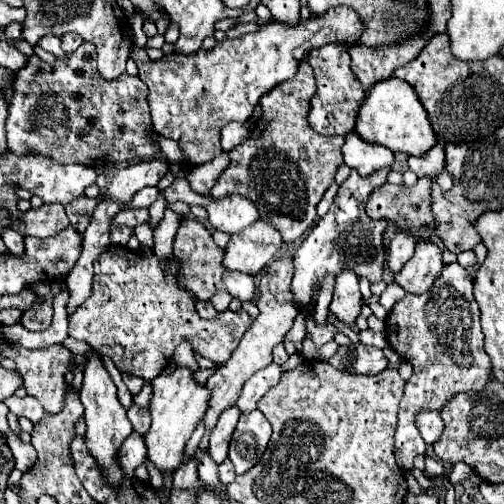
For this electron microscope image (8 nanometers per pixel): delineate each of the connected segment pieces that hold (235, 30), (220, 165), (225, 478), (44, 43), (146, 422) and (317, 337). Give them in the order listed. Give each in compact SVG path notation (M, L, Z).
M239 22L231 30L227 30L227 36L229 38L235 38L235 36L243 36L243 34L255 32L255 30L257 30L257 24L255 22Z
M223 152L221 156L213 158L211 162L205 162L201 166L193 166L187 172L187 180L189 180L191 188L197 194L209 194L209 190L213 188L213 184L217 182L219 174L225 170L227 164L229 164L229 158L227 158L227 152Z
M225 460L225 462L219 466L219 482L221 482L223 486L227 486L227 484L231 484L233 480L235 480L235 468L233 468L231 460Z
M53 35L44 36L37 42L37 45L39 45L45 51L54 54L56 57L65 58L66 53L59 46L61 40L60 38L55 37L56 36Z
M131 404L129 410L127 410L127 416L129 416L129 420L131 420L131 424L133 424L133 428L135 428L137 434L145 436L149 432L149 426L151 426L151 414L149 414L149 410L139 408L137 404Z
M313 316L307 318L307 332L309 332L309 336L311 336L311 340L315 342L317 348L321 348L321 346L327 344L329 340L333 340L333 336L337 334L337 330L335 330L333 324L327 324L327 326L319 328L319 326L313 322Z

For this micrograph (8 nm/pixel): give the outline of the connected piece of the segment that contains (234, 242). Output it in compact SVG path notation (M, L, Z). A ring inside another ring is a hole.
M259 218L249 226L249 230L241 230L241 234L231 236L225 248L223 266L227 270L255 276L269 264L269 260L275 258L281 244L281 234Z

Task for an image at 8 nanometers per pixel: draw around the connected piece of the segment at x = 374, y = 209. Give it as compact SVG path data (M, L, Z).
M419 178L415 186L405 186L405 184L383 184L381 188L373 190L367 202L367 216L371 220L385 220L389 224L395 224L401 228L401 232L413 236L417 242L419 240L431 240L435 234L435 218L431 212L431 178Z

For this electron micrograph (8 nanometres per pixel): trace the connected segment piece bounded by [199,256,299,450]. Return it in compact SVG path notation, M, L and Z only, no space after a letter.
M281 256L277 260L273 260L259 278L257 284L257 308L259 308L259 316L253 320L253 324L247 328L247 332L241 338L239 348L233 352L233 356L207 380L207 388L211 390L211 402L209 402L209 410L203 418L205 424L205 436L199 444L201 450L207 450L209 444L209 434L217 424L217 418L221 416L223 410L227 410L229 406L237 404L237 398L241 394L241 388L245 384L245 380L249 380L257 370L265 368L271 364L271 350L273 346L277 346L279 342L285 340L285 334L291 330L295 316L299 314L297 304L293 302L293 292L291 292L291 278L293 278L293 258L291 256Z

